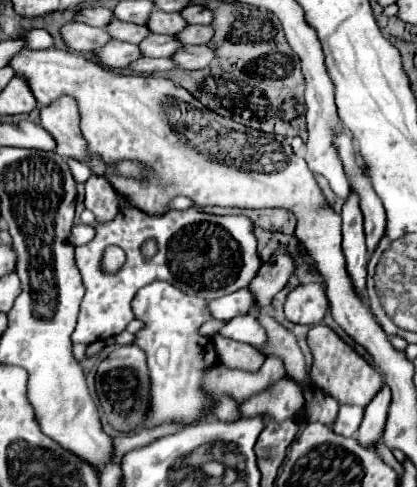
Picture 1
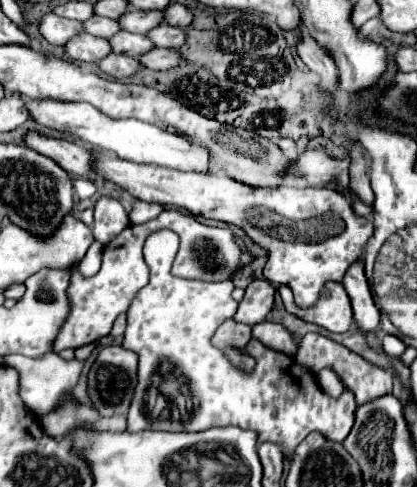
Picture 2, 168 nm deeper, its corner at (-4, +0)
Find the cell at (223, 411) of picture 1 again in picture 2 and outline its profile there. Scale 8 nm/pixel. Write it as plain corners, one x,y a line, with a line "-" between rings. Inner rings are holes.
159,230
159,232
151,234
143,247
145,262
151,268
151,280
133,298
133,302
127,310
127,330
123,334
123,348
135,352
139,358
139,368
137,368
137,382
139,384
135,386
135,394
131,400
127,430
139,432
141,426
149,426
147,430
203,432
209,428
239,426
241,430
257,432
259,444
263,444
263,442
279,444
281,452
289,460
293,458
293,452
299,446
299,442
305,440
305,436
311,432
319,432
325,438
331,438
333,442
343,442
353,426
353,414
357,408
353,394
345,392
339,398
327,396
319,388
317,378
313,376
313,372
307,366
297,364
297,360
293,356
287,356
287,354
277,352
273,348
267,348
265,344
257,342
255,338
251,338
245,348
245,352
256,361
255,370
251,374
237,370
221,350
217,350
215,346
209,344
209,338
213,336
217,326
221,322
225,322
227,318
231,318
237,310
237,302
231,296
235,284
233,284
233,280
223,280
223,282
175,280
175,276
169,270
171,270
178,248
179,237
173,230
-
161,358
169,358
169,362
167,360
161,362
-
157,362
161,362
161,364
157,366
-
171,362
177,362
177,366
181,366
181,370
177,366
173,366
-
153,370
155,370
155,374
153,374
-
183,374
185,374
185,378
189,378
189,386
187,386
-
149,378
151,378
151,382
149,382
-
191,390
193,390
193,394
197,394
197,398
201,398
201,410
197,410
199,402
193,398
-
141,394
145,394
143,396
143,410
141,410
-
189,414
193,414
193,418
189,418
-
145,416
149,422
145,422
-
187,418
189,418
189,422
185,422
-
165,420
173,420
173,422
177,422
177,426
169,426
169,422
165,422
-
157,422
165,422
165,426
157,426

